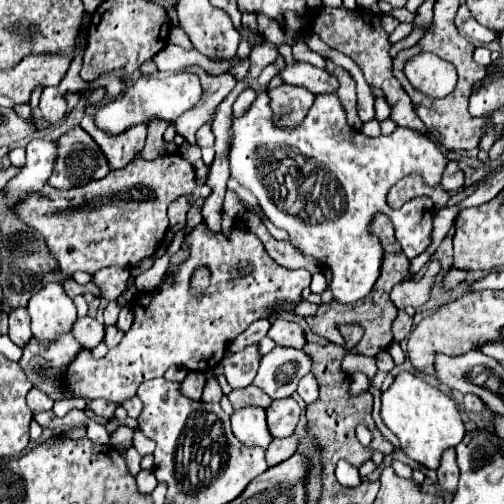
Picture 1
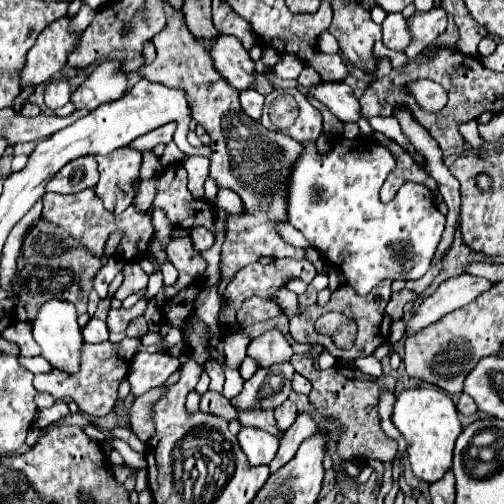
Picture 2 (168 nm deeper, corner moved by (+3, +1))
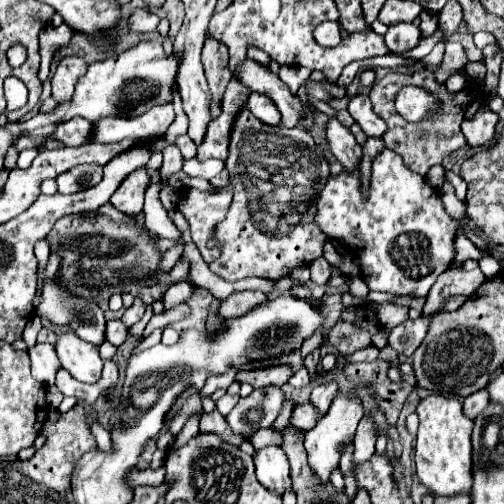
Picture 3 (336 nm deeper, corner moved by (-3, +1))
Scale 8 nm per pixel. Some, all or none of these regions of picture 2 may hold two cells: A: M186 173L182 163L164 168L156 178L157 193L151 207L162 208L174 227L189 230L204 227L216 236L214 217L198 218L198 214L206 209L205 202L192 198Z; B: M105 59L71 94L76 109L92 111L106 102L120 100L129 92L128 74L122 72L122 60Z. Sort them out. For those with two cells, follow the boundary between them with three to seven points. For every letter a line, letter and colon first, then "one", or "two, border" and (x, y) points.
A: one
B: one

